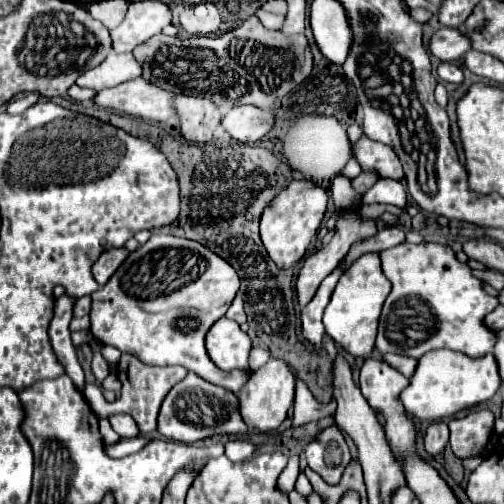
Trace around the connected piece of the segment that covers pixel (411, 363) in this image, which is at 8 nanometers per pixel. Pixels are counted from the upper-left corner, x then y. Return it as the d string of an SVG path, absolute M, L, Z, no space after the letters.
M384 354L382 356L390 366L396 366L396 370L404 372L406 378L410 378L410 374L414 374L414 368L418 364L418 360L408 358L408 356L398 356L398 354Z

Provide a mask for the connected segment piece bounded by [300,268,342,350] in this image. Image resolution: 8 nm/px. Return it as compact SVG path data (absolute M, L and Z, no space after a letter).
M340 268L334 270L322 284L320 290L316 292L316 296L312 298L312 302L308 306L302 308L300 320L302 320L302 336L306 338L308 344L312 344L316 350L322 348L322 334L324 334L324 326L322 326L322 312L326 308L326 304L330 302L332 290L338 282L338 278L342 276Z

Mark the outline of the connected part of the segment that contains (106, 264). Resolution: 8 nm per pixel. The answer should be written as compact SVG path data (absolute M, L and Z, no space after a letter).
M112 248L102 252L102 256L96 260L96 264L92 266L92 274L96 278L96 282L102 286L110 280L110 276L118 270L118 266L128 258L128 250L126 248Z

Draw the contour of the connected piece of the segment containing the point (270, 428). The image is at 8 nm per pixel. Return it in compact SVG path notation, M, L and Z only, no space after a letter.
M270 358L262 368L258 368L246 386L238 392L240 414L244 422L258 432L274 432L288 416L294 400L294 374L284 360Z

